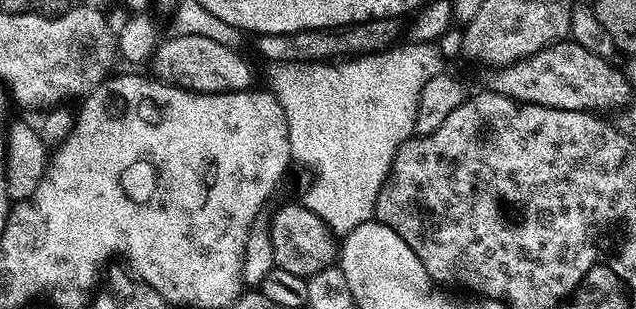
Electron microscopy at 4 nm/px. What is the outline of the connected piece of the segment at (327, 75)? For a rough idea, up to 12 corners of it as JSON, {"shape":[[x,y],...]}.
{"shape":[[437,43],[273,69],[300,196],[374,220]]}

